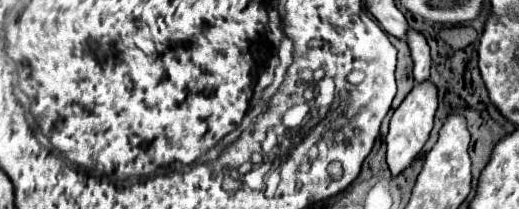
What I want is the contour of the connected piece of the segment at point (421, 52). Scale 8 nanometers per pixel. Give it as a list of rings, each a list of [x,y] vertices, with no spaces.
[[[409,30],[407,34],[407,44],[411,48],[411,58],[415,62],[415,68],[413,68],[413,76],[415,76],[415,82],[425,82],[429,80],[429,68],[431,68],[431,54],[429,54],[429,46],[425,42],[425,38],[415,32],[415,30]]]

